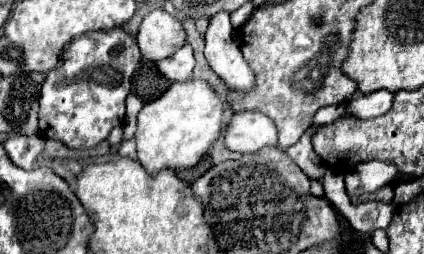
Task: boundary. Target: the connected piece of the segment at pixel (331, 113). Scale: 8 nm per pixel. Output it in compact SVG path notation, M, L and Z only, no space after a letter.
M332 104L332 106L324 106L324 108L320 108L318 112L316 112L316 116L314 116L314 120L312 120L312 126L324 126L324 124L330 124L330 122L334 122L334 120L338 120L340 116L344 116L344 112L346 112L346 104Z

